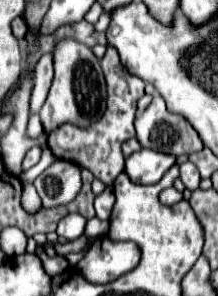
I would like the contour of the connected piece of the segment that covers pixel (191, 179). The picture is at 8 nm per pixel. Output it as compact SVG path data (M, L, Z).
M183 162L181 166L179 166L179 170L181 170L181 180L183 180L183 184L185 184L185 188L189 188L189 190L197 190L197 186L199 186L199 170L197 170L197 166L193 164L193 162Z

